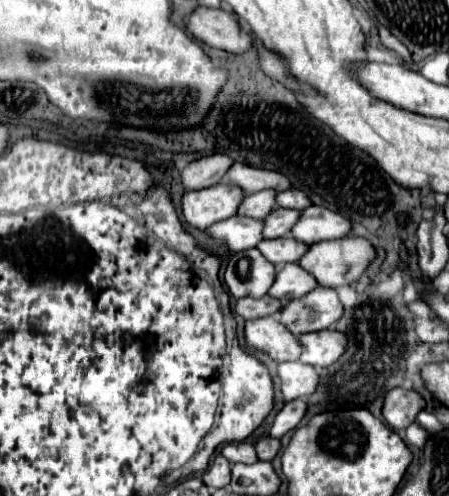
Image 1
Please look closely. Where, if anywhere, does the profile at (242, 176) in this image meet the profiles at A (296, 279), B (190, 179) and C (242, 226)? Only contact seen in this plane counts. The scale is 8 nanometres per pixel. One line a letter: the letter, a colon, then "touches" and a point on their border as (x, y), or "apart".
A: apart
B: touches (226, 171)
C: apart

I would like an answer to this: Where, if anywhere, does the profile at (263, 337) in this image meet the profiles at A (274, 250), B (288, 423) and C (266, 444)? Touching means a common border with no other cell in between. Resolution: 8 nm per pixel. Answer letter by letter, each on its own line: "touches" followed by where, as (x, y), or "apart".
A: apart
B: apart
C: apart

